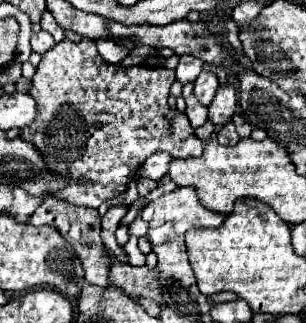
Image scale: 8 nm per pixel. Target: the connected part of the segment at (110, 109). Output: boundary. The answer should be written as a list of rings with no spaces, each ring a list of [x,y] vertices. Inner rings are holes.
[[[83,38],[81,42],[63,40],[55,44],[49,52],[43,54],[43,60],[37,66],[33,76],[33,86],[29,94],[39,104],[37,120],[21,130],[21,138],[29,140],[43,154],[47,166],[61,174],[71,174],[73,182],[57,192],[57,198],[63,198],[75,206],[99,208],[107,198],[119,196],[127,188],[131,172],[141,166],[155,152],[169,152],[173,158],[199,156],[203,152],[203,142],[195,136],[187,116],[183,114],[183,124],[169,124],[173,110],[167,104],[169,86],[175,82],[175,72],[169,68],[149,68],[149,66],[121,66],[107,64],[95,46],[95,40]],[[79,178],[85,178],[85,184],[77,184]]]

